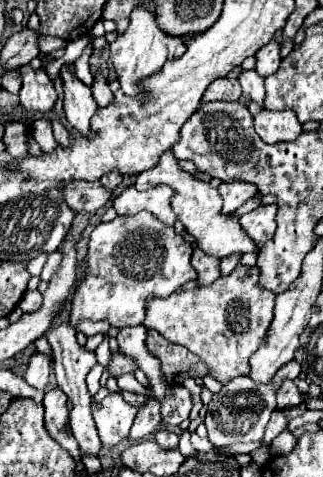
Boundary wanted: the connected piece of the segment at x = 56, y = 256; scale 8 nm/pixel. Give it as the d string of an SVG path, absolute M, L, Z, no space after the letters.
M60 252L50 254L48 260L46 260L46 264L44 264L43 270L40 274L40 279L48 282L52 277L52 274L54 274L58 269L58 266L60 266L60 262L62 262L62 254L60 254Z

